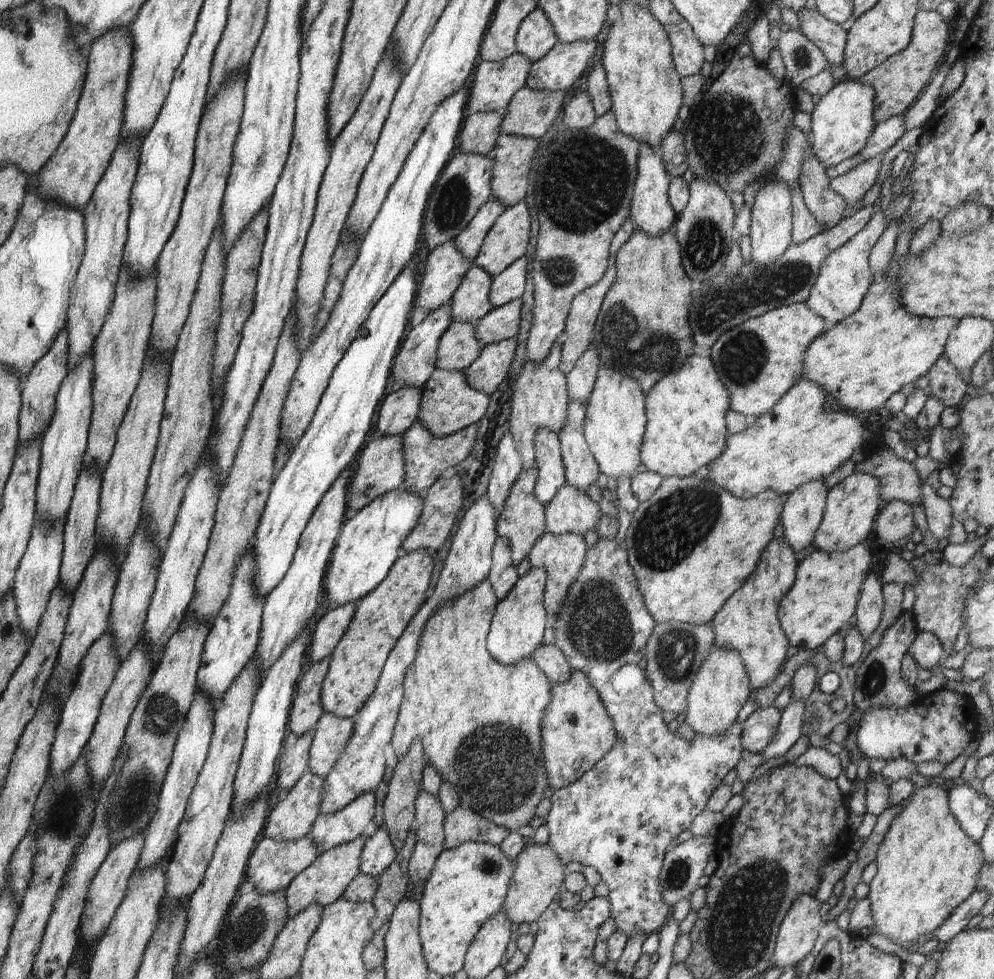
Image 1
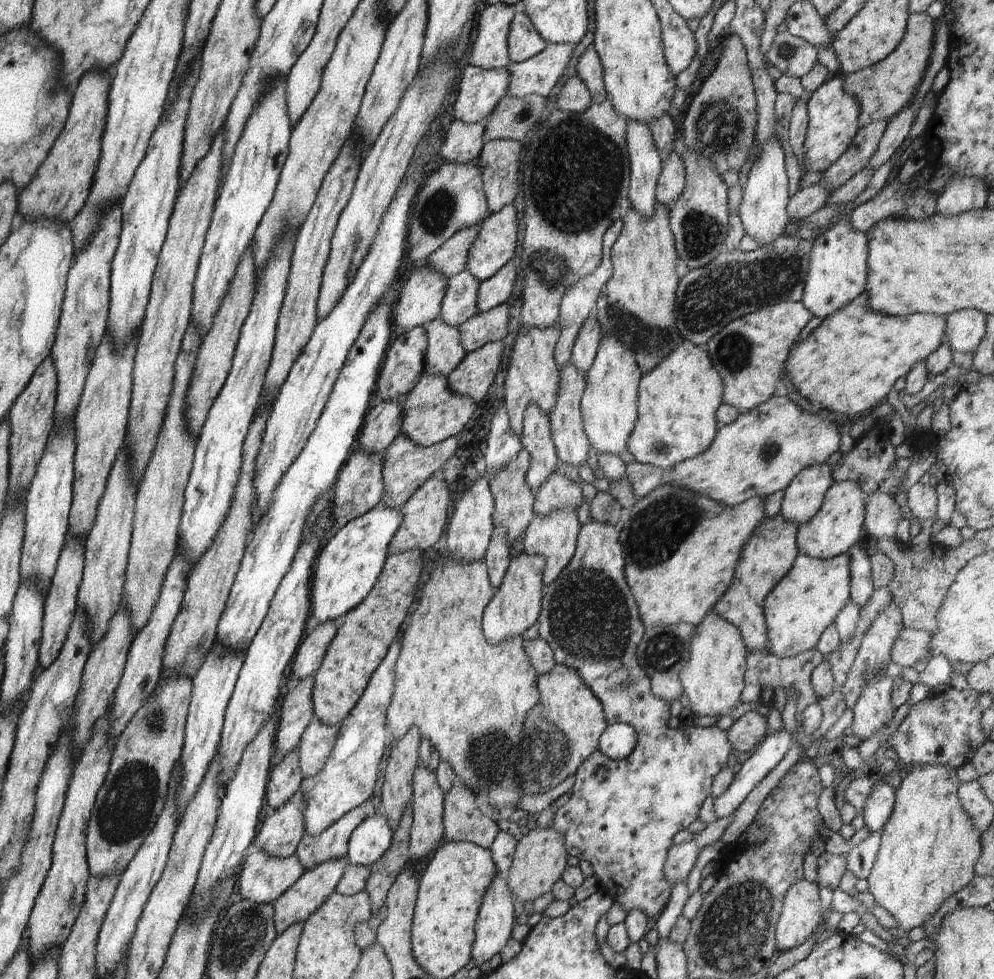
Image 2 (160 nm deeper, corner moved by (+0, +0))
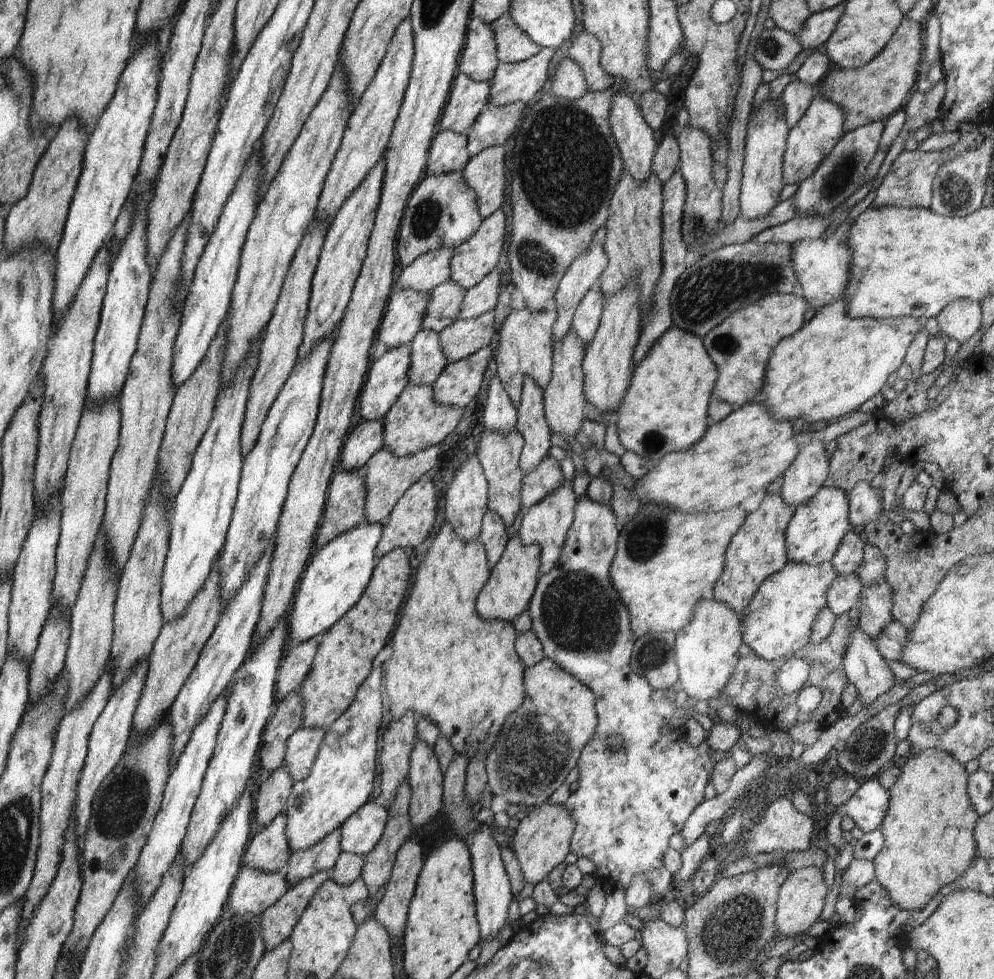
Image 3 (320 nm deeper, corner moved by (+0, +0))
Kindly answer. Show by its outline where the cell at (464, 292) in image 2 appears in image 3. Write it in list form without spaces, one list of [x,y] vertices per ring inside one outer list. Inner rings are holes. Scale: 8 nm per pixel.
[[[452,281],[433,288],[429,294],[430,300],[422,319],[421,329],[439,333],[458,319],[460,305],[466,291]]]

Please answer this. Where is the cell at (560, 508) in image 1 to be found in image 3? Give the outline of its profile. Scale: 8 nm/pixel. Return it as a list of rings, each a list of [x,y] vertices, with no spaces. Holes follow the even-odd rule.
[[[546,455],[534,470],[523,475],[520,500],[522,511],[539,503],[547,494],[559,489],[564,482],[560,462]]]

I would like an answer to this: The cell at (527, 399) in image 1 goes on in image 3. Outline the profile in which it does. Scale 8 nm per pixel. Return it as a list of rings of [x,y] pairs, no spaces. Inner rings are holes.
[[[524,307],[521,310],[512,309],[502,323],[498,350],[496,350],[495,372],[516,408],[520,404],[523,380],[526,377],[532,378],[542,390],[550,382],[554,343],[552,327],[556,317],[556,310],[531,311],[528,307]]]

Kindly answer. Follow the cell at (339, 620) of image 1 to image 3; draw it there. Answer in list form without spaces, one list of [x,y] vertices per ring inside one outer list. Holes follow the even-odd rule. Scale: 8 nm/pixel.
[[[311,638],[299,645],[296,644],[291,647],[286,658],[280,662],[275,684],[276,703],[290,693],[299,692],[302,681],[310,672],[319,644],[318,638]]]

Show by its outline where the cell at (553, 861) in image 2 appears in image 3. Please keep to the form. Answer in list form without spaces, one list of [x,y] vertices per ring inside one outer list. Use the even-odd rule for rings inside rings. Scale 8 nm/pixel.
[[[546,801],[534,807],[520,822],[516,830],[510,833],[510,847],[517,856],[525,883],[538,884],[545,880],[548,873],[568,856],[576,821],[564,808],[563,804]]]

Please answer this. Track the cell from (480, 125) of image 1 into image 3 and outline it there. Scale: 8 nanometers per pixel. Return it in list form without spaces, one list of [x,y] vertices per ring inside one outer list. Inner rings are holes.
[[[438,129],[428,151],[428,174],[447,175],[463,170],[470,160],[467,144],[466,134]]]

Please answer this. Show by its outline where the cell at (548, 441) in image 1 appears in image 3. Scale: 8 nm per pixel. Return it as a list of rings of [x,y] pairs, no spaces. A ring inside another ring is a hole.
[[[526,377],[523,380],[515,426],[525,442],[519,458],[519,465],[524,474],[534,470],[549,454],[552,446],[551,430],[547,423],[543,400],[543,390],[532,378]]]

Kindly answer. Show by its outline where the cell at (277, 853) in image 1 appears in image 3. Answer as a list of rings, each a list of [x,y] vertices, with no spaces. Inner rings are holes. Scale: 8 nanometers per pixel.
[[[241,866],[229,894],[229,908],[234,915],[261,915],[288,889],[283,872],[265,873]]]

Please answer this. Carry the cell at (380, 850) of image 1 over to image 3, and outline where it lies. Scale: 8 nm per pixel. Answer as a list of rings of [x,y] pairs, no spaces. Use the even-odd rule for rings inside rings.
[[[364,803],[341,826],[341,847],[344,852],[361,857],[367,855],[380,840],[388,818],[388,810],[378,803]]]

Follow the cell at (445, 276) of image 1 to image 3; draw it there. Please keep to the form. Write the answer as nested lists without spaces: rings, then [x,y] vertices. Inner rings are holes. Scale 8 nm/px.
[[[414,289],[394,292],[378,329],[379,342],[388,349],[410,344],[421,329],[430,300],[429,294]]]

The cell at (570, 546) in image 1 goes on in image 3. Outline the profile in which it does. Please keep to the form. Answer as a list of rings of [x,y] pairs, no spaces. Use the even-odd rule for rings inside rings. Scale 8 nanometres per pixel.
[[[564,480],[563,485],[547,494],[539,503],[532,505],[524,511],[521,526],[518,530],[521,541],[525,545],[538,545],[540,553],[540,575],[550,572],[550,569],[559,559],[566,533],[574,520],[574,507],[577,498],[572,491],[573,481]]]

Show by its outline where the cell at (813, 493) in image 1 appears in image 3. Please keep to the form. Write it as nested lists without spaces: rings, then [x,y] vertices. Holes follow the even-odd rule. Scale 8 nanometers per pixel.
[[[808,432],[801,438],[799,451],[784,473],[780,496],[792,506],[806,503],[820,490],[828,475],[829,458],[821,436]]]

